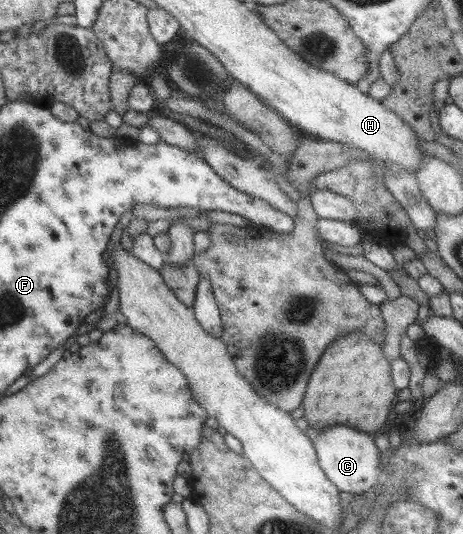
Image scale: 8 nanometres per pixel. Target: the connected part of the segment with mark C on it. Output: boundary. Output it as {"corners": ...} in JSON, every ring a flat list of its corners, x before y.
{"corners":[[332,424,328,428,322,428,322,430,314,430,314,428,307,428,308,439,312,442,316,452,316,458,322,472,326,475,326,478,340,492,347,492,350,494,361,494,368,490,370,486,375,486,378,481,378,472,380,472,380,460,381,454,375,446,374,435,362,432,358,428,350,428,350,426,344,426,344,424]]}

